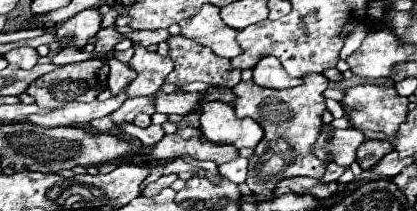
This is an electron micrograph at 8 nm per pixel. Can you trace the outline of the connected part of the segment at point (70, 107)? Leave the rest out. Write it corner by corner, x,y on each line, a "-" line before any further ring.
121,92
119,98
109,98
105,102
93,100
89,104
79,104
79,102
69,102
61,108
51,110
49,114
31,114
27,116
27,122
39,124
45,128
55,128
55,126
85,126
93,118
103,118
115,112
123,100
127,98
127,92

